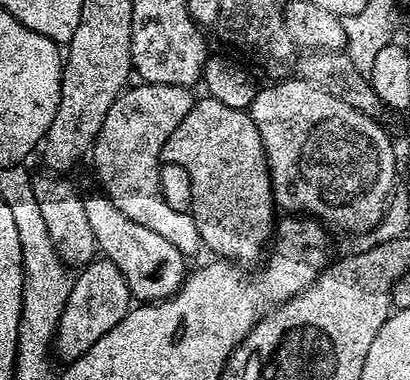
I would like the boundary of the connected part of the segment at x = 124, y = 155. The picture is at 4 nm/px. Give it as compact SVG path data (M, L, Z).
M147 84L133 85L125 89L118 100L110 108L106 120L96 137L96 144L90 151L92 166L96 169L96 178L101 182L103 193L112 199L112 202L130 216L130 220L136 220L138 224L146 224L146 228L151 228L158 232L158 236L166 236L178 252L184 254L185 259L192 260L196 253L204 250L204 241L198 232L198 224L194 224L191 213L187 209L175 210L168 203L168 198L164 195L164 186L160 183L160 162L166 140L170 140L170 132L182 124L186 112L190 112L194 101L193 91L187 86L175 86L174 84Z

